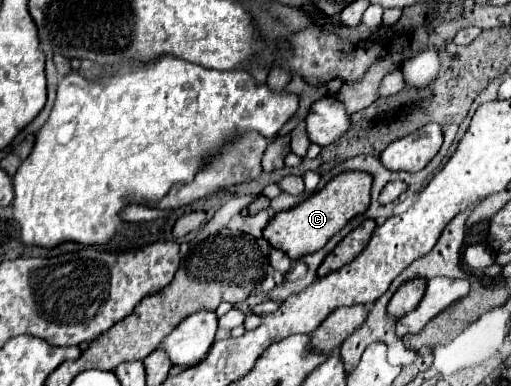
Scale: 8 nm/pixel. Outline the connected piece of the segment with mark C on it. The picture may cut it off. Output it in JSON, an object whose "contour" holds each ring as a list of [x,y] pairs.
{"contour":[[[345,171],[333,177],[321,191],[313,193],[309,199],[305,199],[301,205],[277,213],[269,225],[263,229],[263,237],[275,247],[287,253],[293,261],[299,257],[305,257],[307,253],[315,253],[325,243],[339,233],[345,223],[349,223],[353,217],[363,215],[369,209],[371,201],[371,181],[373,177],[365,171]]]}

